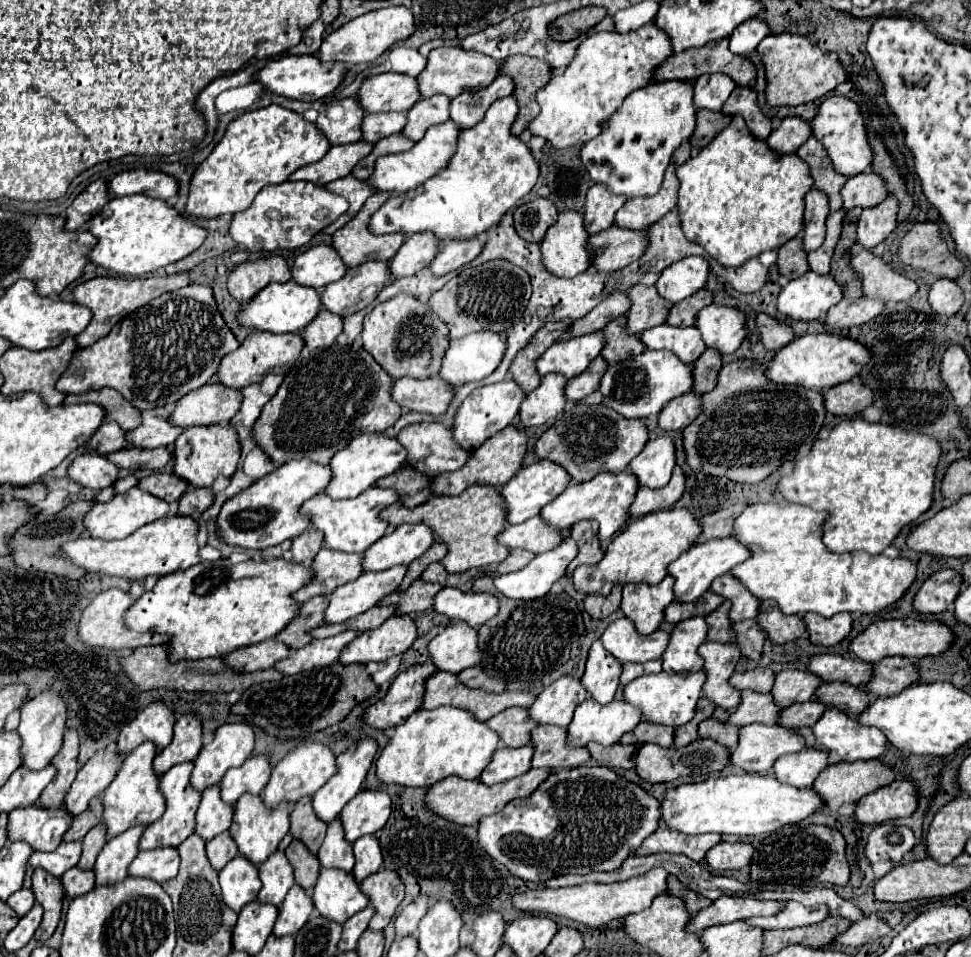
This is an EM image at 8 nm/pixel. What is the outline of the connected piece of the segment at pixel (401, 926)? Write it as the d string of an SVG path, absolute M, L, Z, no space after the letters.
M420 897L414 903L406 905L400 915L396 917L396 935L398 937L408 937L418 929L420 919L424 917L424 913L428 911L428 897Z

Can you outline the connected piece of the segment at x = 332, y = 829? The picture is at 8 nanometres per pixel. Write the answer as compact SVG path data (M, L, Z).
M338 819L328 825L326 839L318 851L318 861L324 869L342 869L350 873L354 867L354 853L352 853L352 845L344 839L340 827L342 825Z

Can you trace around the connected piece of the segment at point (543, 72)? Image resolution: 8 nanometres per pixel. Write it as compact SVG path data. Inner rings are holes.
M512 55L508 61L502 61L500 75L508 75L516 85L512 95L518 101L520 113L510 131L512 135L520 135L540 111L536 103L536 91L548 83L550 67L548 63L534 57Z

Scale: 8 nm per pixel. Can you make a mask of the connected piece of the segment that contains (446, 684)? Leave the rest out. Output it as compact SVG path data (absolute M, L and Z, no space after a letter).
M436 673L432 675L430 679L426 679L424 683L424 697L422 697L422 707L420 711L428 711L428 709L438 709L442 705L452 705L452 707L460 707L460 709L468 709L472 711L472 715L476 715L476 719L480 721L486 721L490 717L494 717L496 713L504 711L506 707L512 707L512 705L518 705L518 707L530 707L534 703L534 695L528 693L528 691L504 691L500 695L496 693L486 693L482 689L468 689L464 687L456 675L450 675L450 673Z

